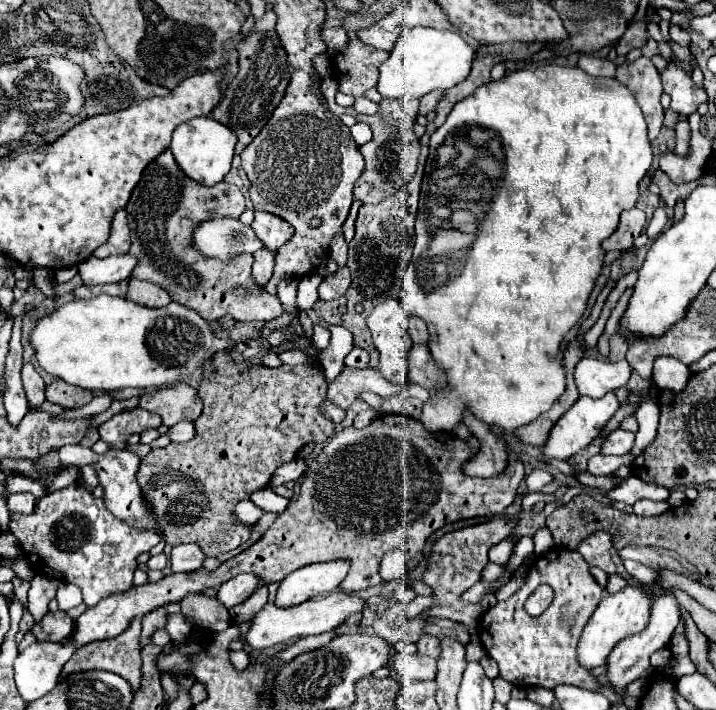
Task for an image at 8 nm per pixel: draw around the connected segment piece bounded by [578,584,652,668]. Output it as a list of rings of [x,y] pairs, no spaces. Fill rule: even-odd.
[[[626,584],[620,592],[616,594],[606,594],[594,616],[588,620],[580,642],[578,642],[578,660],[582,666],[586,668],[594,668],[594,666],[602,666],[606,662],[606,656],[612,652],[612,648],[626,636],[636,634],[640,630],[646,628],[648,624],[648,614],[650,614],[650,606],[652,600],[650,596],[646,596],[646,588],[634,588],[632,584]]]

